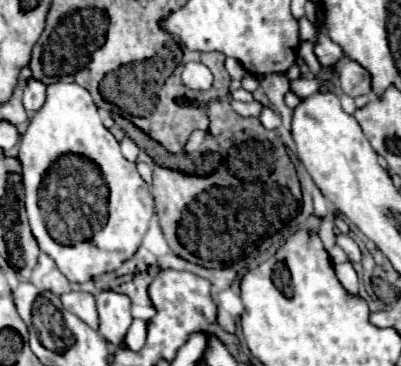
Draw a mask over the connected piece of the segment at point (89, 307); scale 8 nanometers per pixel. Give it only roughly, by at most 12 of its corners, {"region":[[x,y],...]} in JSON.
{"region":[[63,293],[61,303],[91,329],[99,327],[95,297]]}

